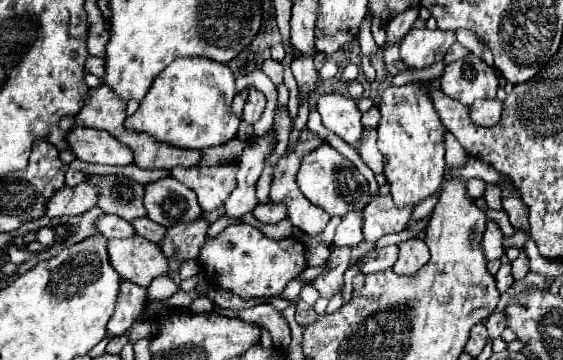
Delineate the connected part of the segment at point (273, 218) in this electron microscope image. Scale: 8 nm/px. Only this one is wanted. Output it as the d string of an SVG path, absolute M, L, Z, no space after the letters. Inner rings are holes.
M274 202L258 204L254 208L254 216L264 224L276 224L276 222L288 218L288 208L284 204L274 204Z

